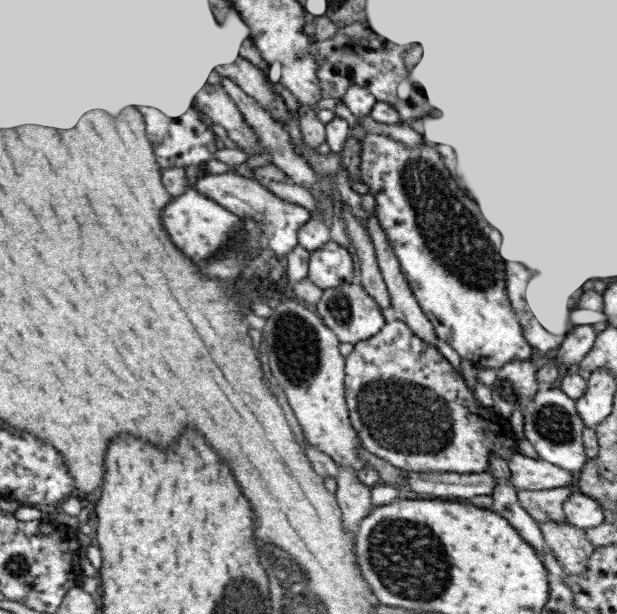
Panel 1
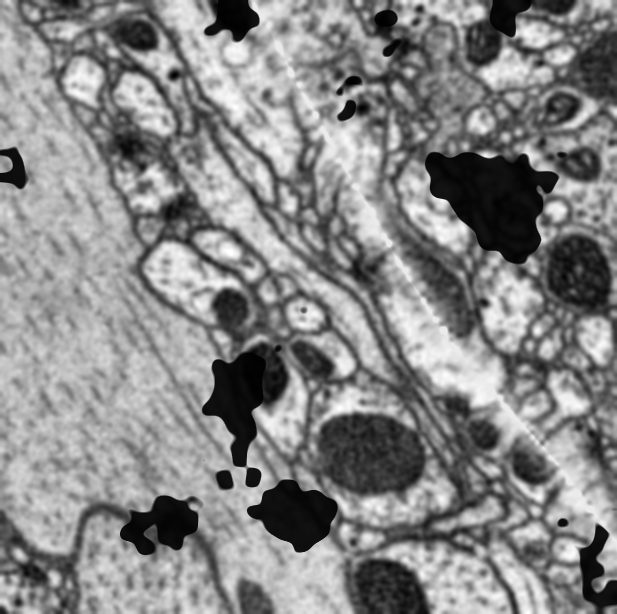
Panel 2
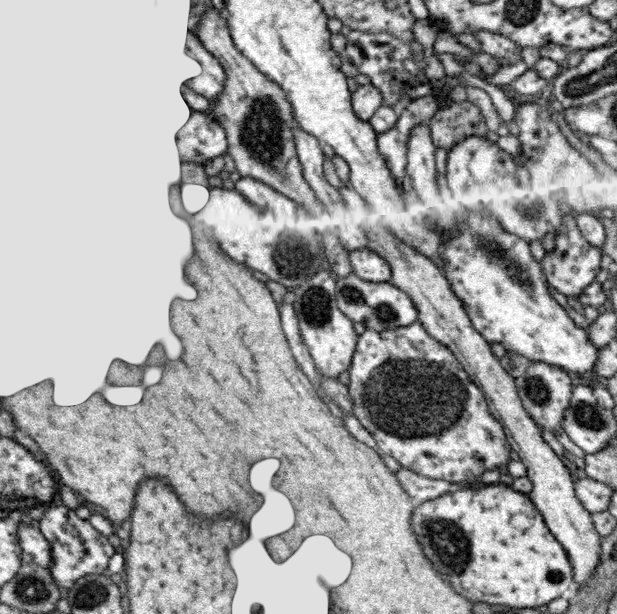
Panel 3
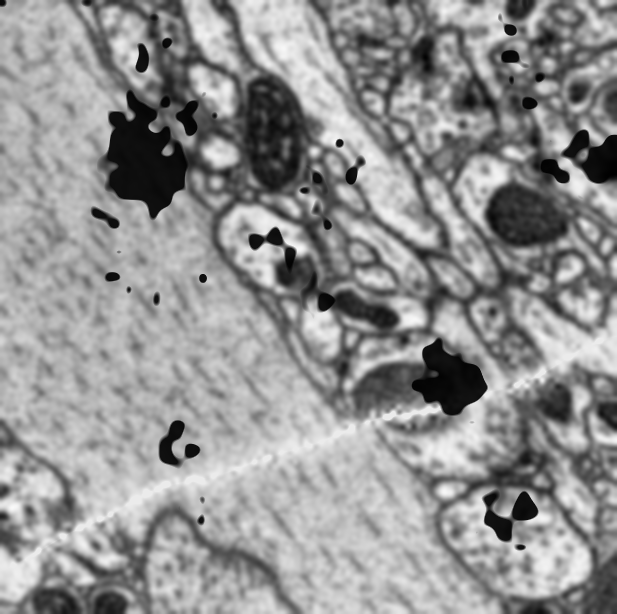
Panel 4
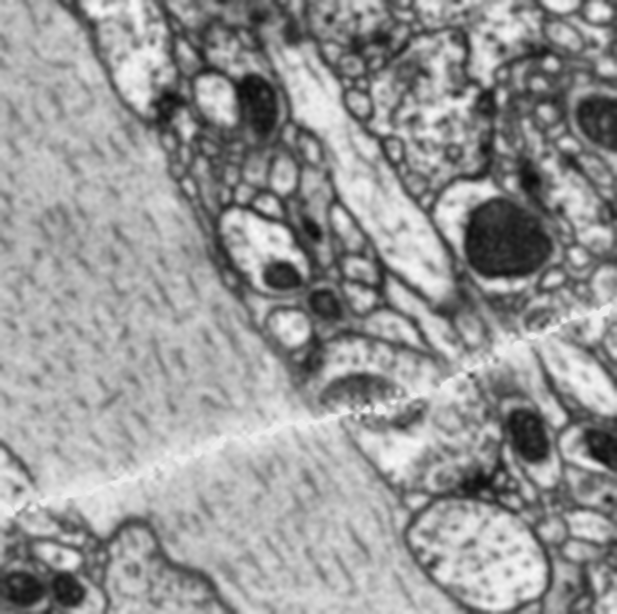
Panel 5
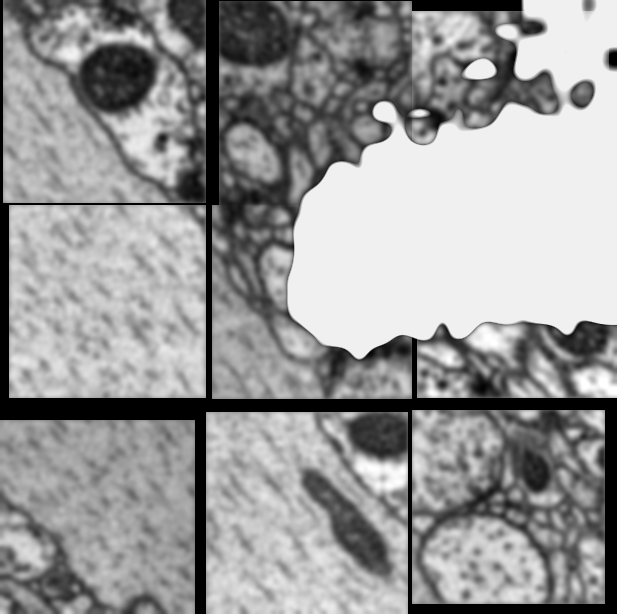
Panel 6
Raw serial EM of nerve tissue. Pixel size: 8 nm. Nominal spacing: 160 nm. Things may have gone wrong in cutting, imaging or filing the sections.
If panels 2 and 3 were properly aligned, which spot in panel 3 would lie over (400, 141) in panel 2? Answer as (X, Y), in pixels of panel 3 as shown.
(444, 102)

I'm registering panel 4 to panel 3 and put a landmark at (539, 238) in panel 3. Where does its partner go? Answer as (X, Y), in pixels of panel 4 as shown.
(532, 239)

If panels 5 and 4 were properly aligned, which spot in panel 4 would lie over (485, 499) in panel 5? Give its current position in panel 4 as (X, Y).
(521, 485)

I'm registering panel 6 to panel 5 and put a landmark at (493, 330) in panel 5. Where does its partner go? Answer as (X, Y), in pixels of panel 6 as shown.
(517, 333)

